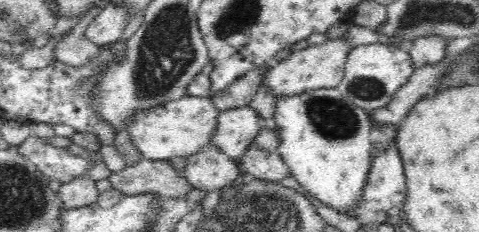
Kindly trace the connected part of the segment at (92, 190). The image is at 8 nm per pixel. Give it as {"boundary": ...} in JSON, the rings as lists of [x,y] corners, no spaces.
{"boundary":[[[74,177],[70,182],[62,183],[58,193],[66,211],[90,206],[99,197],[95,181],[90,177]]]}

